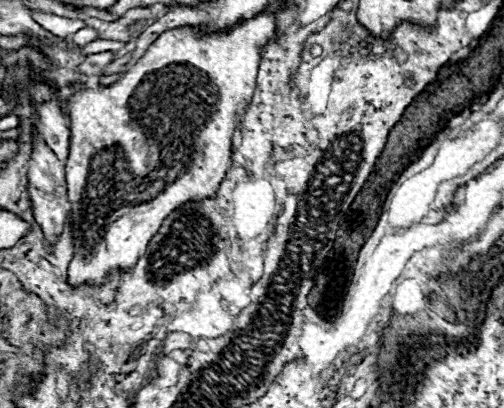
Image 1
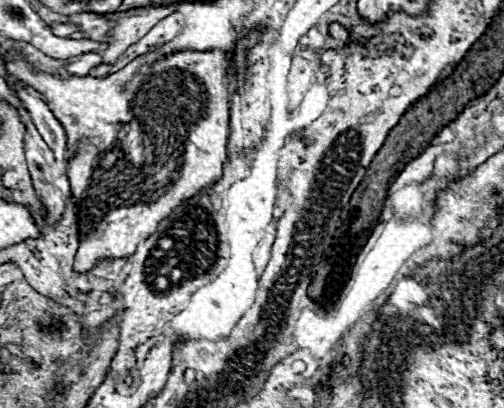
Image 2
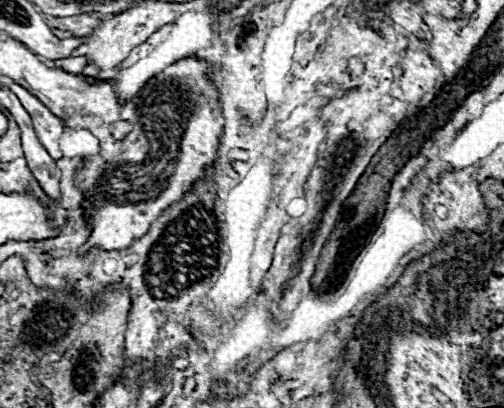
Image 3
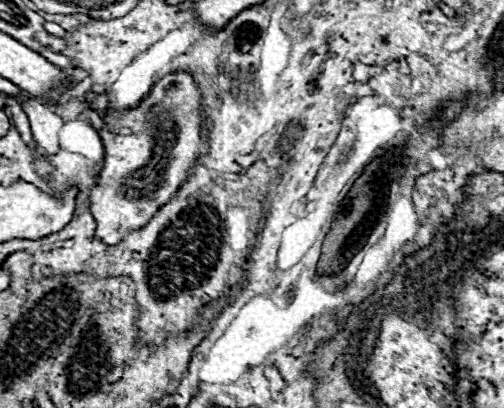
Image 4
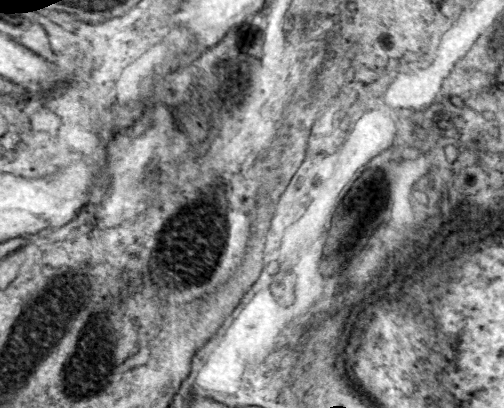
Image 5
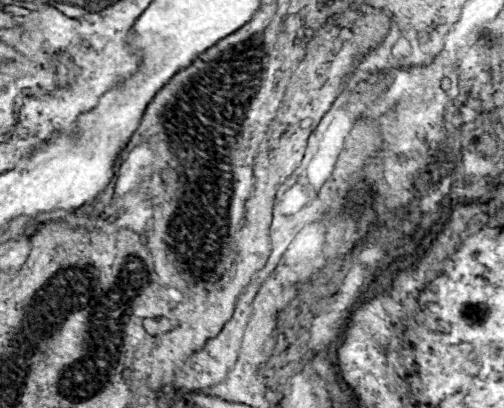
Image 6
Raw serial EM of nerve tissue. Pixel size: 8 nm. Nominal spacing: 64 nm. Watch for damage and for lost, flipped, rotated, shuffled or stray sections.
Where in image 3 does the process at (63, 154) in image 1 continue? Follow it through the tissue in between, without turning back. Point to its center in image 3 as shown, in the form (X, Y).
(48, 127)

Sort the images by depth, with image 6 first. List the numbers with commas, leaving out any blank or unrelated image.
6, 5, 4, 3, 2, 1

